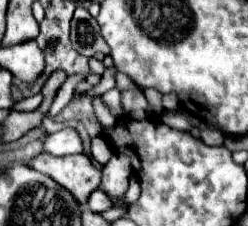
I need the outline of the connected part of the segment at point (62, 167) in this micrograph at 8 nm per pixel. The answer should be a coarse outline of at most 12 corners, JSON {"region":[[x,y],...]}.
{"region":[[40,153],[32,167],[80,205],[98,189],[102,167],[84,153]]}

